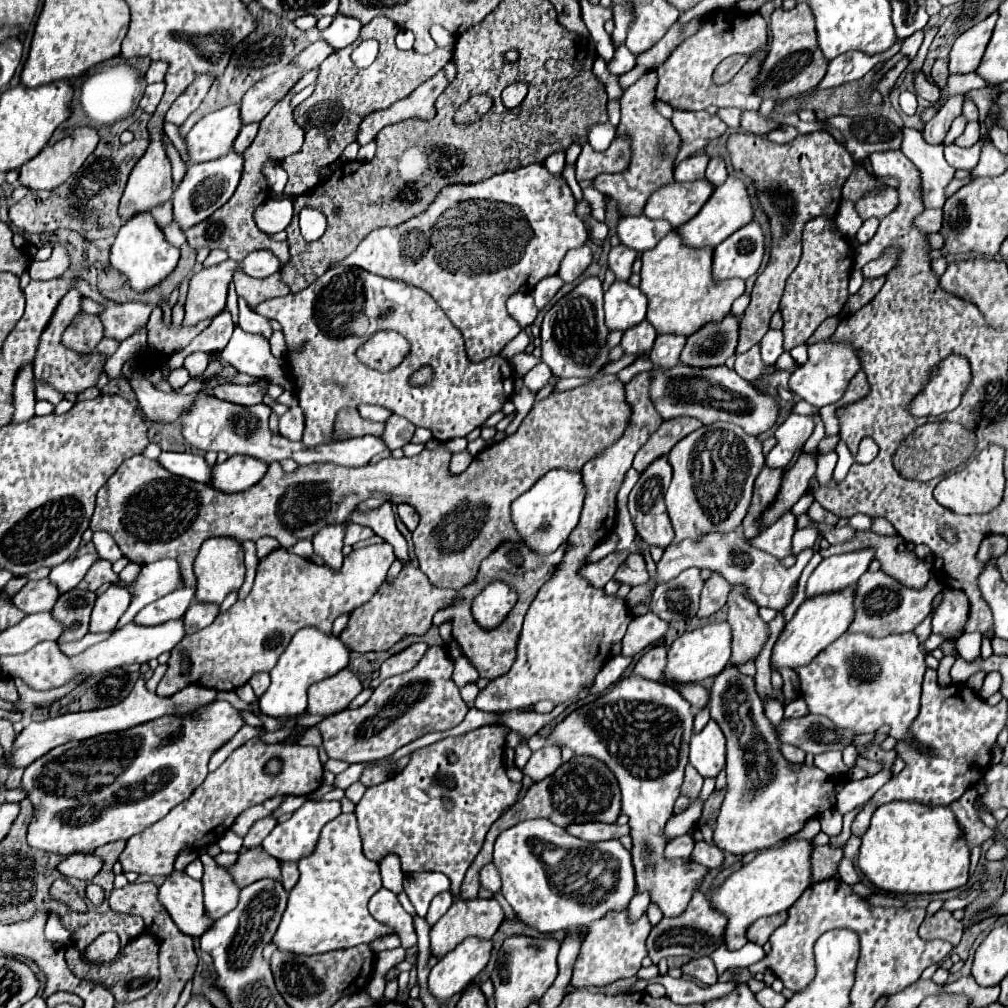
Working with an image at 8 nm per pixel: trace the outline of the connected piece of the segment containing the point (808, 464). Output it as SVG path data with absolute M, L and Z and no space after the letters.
M803 453L801 459L797 461L797 465L789 471L789 477L783 477L783 481L781 481L783 485L781 485L781 493L779 493L777 501L763 515L763 529L773 525L777 521L777 517L781 517L783 511L793 507L797 503L797 499L807 491L809 481L815 477L815 463L817 463L815 457Z

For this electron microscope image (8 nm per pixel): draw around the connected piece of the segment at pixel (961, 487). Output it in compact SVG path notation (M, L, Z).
M991 445L983 449L977 457L971 459L969 465L965 465L961 471L943 477L935 491L933 497L937 499L939 505L951 509L953 513L987 513L996 508L1004 494L1005 478L1003 474L1003 462L1005 453L1001 447Z

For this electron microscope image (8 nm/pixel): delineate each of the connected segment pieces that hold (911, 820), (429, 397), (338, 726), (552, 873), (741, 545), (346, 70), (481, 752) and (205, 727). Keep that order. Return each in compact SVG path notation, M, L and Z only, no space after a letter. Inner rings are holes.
M891 801L883 807L879 807L875 813L873 813L873 819L871 819L871 825L867 829L867 833L863 835L863 843L861 843L861 849L859 849L859 859L857 859L863 875L877 887L877 889L883 889L887 893L943 893L943 891L951 891L951 889L957 889L957 887L963 887L969 879L969 847L965 843L965 839L961 837L961 827L951 811L949 805L921 805L917 801Z
M337 267L337 269L329 269L323 277L319 277L315 283L311 283L307 289L303 289L303 291L299 291L299 293L295 293L295 295L289 293L289 295L285 295L285 297L267 299L267 301L263 301L263 303L251 307L251 311L259 313L259 315L265 315L267 319L275 319L275 321L279 321L281 327L283 327L285 341L287 341L291 377L297 379L297 383L295 383L295 389L297 389L297 391L295 391L295 393L297 393L297 397L299 397L301 409L305 411L305 433L303 433L303 443L305 443L305 445L333 443L333 421L335 421L335 417L337 417L337 411L339 411L341 407L357 407L359 403L381 405L381 407L389 409L391 413L397 413L397 415L409 419L415 427L425 427L425 429L429 429L429 431L433 433L433 439L437 439L437 441L443 443L443 441L449 441L449 439L455 439L455 437L465 437L465 435L469 435L473 429L481 427L493 413L501 411L503 403L511 399L513 389L515 389L515 385L513 385L513 383L515 383L515 381L513 381L513 369L511 369L511 363L509 363L507 359L503 359L503 357L489 357L489 359L485 359L483 363L469 363L469 361L467 361L461 331L457 331L457 329L453 327L453 323L449 321L449 317L447 317L447 315L443 313L443 309L433 301L433 297L429 297L429 293L425 293L425 291L421 291L421 289L409 285L409 283L403 283L403 281L393 281L393 279L377 277L377 275L373 275L373 273L365 271L365 269L357 269L357 267ZM381 329L393 329L393 331L397 331L397 333L405 333L405 337L409 339L409 343L411 343L411 353L409 353L409 357L407 357L407 367L405 367L405 369L401 367L401 369L395 369L395 371L389 371L389 373L381 373L381 371L375 371L375 369L363 365L363 363L355 357L357 347L359 347L361 343L365 343L373 333L377 333L377 331L381 331ZM425 365L429 365L429 367L433 369L433 379L431 379L429 383L425 383L425 385L417 385L417 387L411 385L411 383L409 383L411 375L413 375L417 369L425 367ZM337 381L343 383L345 387L337 387L337 385L335 385Z
M431 647L427 655L419 661L417 667L413 667L407 673L387 677L379 683L379 687L373 691L373 697L359 709L345 709L345 713L337 713L321 721L317 727L323 735L323 747L331 759L339 759L345 763L373 763L383 757L391 757L399 747L419 739L425 733L431 731L445 731L463 721L467 715L467 705L461 699L461 693L457 691L457 685L453 681L453 659L445 651L445 647Z
M549 819L523 821L503 831L495 841L493 863L497 865L503 879L501 893L513 907L517 919L545 935L567 931L571 927L587 927L589 923L605 917L609 911L625 911L631 897L635 895L633 865L629 861L629 851L621 845L621 841L611 839L587 843L569 835L563 827L557 827Z
M729 531L729 533L707 533L705 537L701 537L699 541L681 541L675 545L669 545L661 557L661 561L657 563L657 583L661 581L669 581L673 577L677 577L681 571L689 569L689 567L697 567L697 569L709 569L719 573L731 587L735 585L743 585L745 591L743 595L753 601L759 607L771 607L775 611L783 611L791 599L793 599L793 587L803 571L803 567L809 563L809 559L813 557L813 549L807 549L805 553L797 555L797 563L793 567L783 567L781 561L757 547L753 547L741 533L737 531Z
M375 17L371 23L363 25L361 37L355 41L359 43L363 39L375 39L381 43L379 57L371 67L357 69L353 65L349 55L355 49L355 43L341 51L335 51L321 63L315 93L295 107L295 121L305 131L305 143L299 153L289 155L287 159L281 161L281 167L289 175L289 181L285 185L287 195L291 193L299 195L313 189L321 181L319 177L321 167L335 163L345 151L345 147L357 141L359 125L367 115L375 111L383 111L391 107L395 101L409 97L421 83L437 75L453 59L453 45L437 47L431 55L403 53L395 47L397 33L399 33L399 27L395 21L387 17Z
M485 725L459 737L447 737L439 743L415 751L409 765L389 781L377 787L369 787L355 809L363 839L363 855L369 861L381 863L387 853L395 853L405 875L439 871L451 881L449 893L459 895L465 871L479 853L489 827L503 815L505 809L515 805L521 795L523 785L513 783L505 775L503 749L507 733L509 727L505 725Z
M215 701L193 717L161 717L127 731L105 733L89 741L65 743L51 749L25 769L21 781L21 787L29 793L29 801L35 805L35 817L27 833L29 845L57 855L73 855L93 853L111 841L127 841L185 801L205 781L207 761L213 749L229 741L243 725L245 721L239 709L227 701Z

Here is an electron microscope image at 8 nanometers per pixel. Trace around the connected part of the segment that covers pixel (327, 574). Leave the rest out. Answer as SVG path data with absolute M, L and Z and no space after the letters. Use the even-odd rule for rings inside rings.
M389 543L353 549L353 553L345 557L339 571L333 571L329 565L315 565L311 559L291 555L283 547L275 549L259 561L255 585L245 599L223 611L213 625L187 635L171 651L167 673L155 693L159 697L171 697L185 685L235 691L255 673L269 673L295 631L301 627L317 627L323 633L331 633L333 619L343 613L351 613L379 589L393 561L395 553ZM183 659L189 661L187 669L183 669Z

